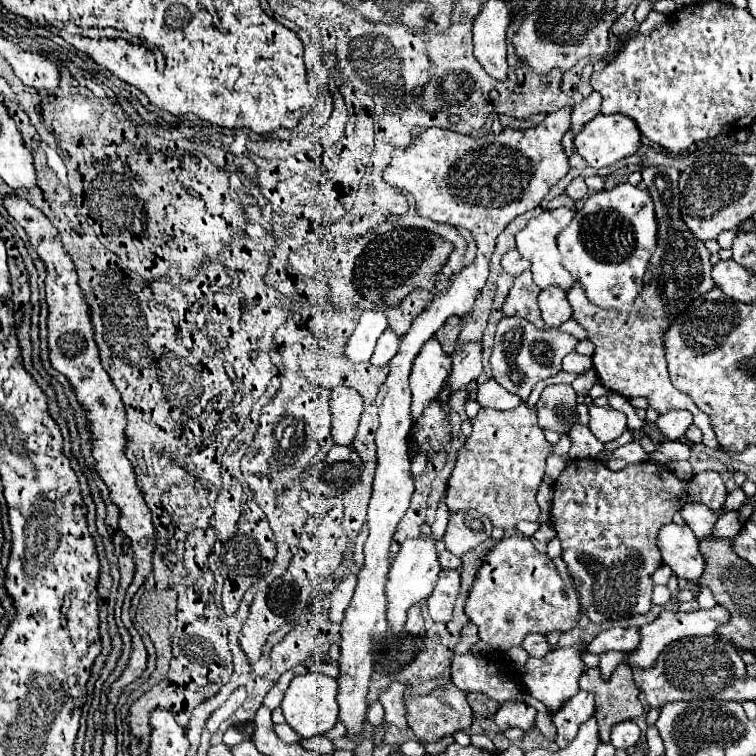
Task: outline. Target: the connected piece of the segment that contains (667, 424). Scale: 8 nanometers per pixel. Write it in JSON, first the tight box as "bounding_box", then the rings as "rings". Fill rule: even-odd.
{"bounding_box":[656,411,692,441],"rings":[[[668,411],[658,417],[656,425],[670,441],[680,441],[684,439],[686,429],[692,425],[692,413],[690,411]]]}

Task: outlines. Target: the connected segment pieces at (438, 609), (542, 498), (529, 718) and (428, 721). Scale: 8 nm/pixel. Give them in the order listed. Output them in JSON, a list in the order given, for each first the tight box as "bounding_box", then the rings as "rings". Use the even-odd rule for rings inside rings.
[{"bounding_box":[426,571,460,623],"rings":[[[440,571],[438,583],[426,601],[428,613],[436,623],[446,623],[452,619],[452,605],[456,601],[460,589],[460,573],[458,571]]]},{"bounding_box":[536,481,552,513],"rings":[[[544,481],[544,483],[540,485],[540,491],[538,491],[536,501],[538,501],[540,509],[546,511],[546,513],[550,513],[550,497],[552,497],[552,485],[546,485],[546,481]]]},{"bounding_box":[494,701,536,731],"rings":[[[504,701],[494,715],[494,721],[500,729],[520,727],[528,731],[534,725],[534,719],[536,719],[536,709],[526,705],[524,701]]]},{"bounding_box":[406,683,474,741],"rings":[[[452,683],[436,689],[430,695],[406,699],[406,721],[420,741],[438,741],[446,735],[454,735],[456,731],[466,729],[468,723],[472,723],[472,717],[474,715],[466,701],[466,693],[458,691],[456,685],[452,685]]]}]

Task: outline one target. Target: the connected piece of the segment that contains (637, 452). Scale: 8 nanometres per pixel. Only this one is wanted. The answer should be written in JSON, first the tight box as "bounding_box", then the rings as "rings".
{"bounding_box":[600,441,648,463],"rings":[[[636,441],[624,445],[624,447],[620,447],[620,449],[616,449],[614,453],[600,455],[600,457],[604,457],[604,459],[618,459],[618,457],[622,457],[622,459],[626,459],[628,463],[644,463],[644,461],[648,459],[648,455],[642,451],[642,447],[640,447]]]}

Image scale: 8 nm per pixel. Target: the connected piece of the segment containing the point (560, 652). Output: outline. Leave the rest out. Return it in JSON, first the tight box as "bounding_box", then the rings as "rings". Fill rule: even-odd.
{"bounding_box":[520,645,586,715],"rings":[[[576,645],[576,647],[558,647],[552,653],[548,653],[546,657],[530,657],[526,661],[526,665],[520,669],[520,681],[524,685],[524,689],[528,689],[528,693],[532,697],[536,697],[540,703],[544,703],[548,715],[554,715],[570,697],[574,697],[578,693],[578,679],[582,675],[582,671],[586,667],[582,667],[580,661],[580,653],[586,651],[586,645]]]}

